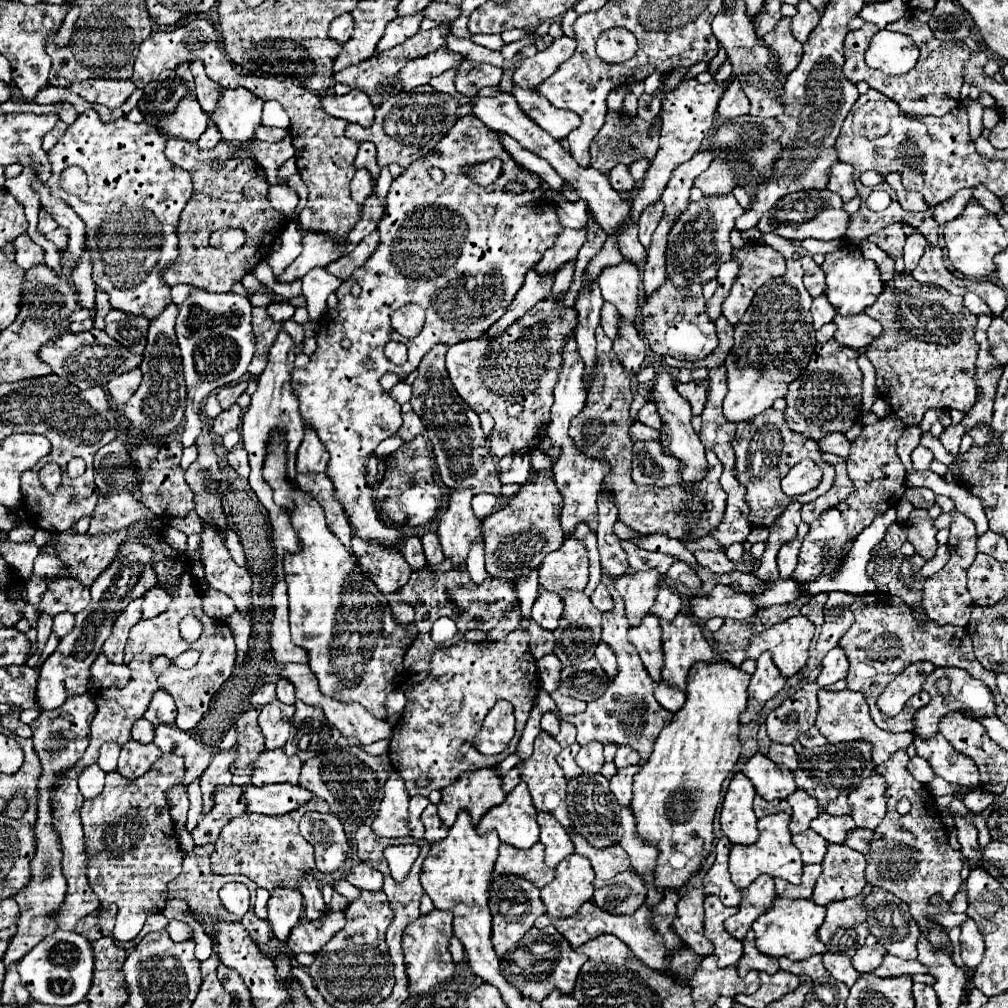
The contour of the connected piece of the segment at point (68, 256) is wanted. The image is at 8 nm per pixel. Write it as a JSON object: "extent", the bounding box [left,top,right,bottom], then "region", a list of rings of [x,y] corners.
{"extent":[33,181,85,273],"region":[[[35,181],[33,185],[33,191],[37,191],[39,199],[41,199],[41,207],[61,225],[61,227],[67,227],[69,229],[69,247],[67,251],[61,253],[61,265],[63,265],[63,271],[69,273],[81,253],[83,253],[83,241],[85,241],[85,223],[83,219],[63,201],[63,199],[57,199],[51,195],[49,187],[45,187],[45,183],[41,181]]]}

